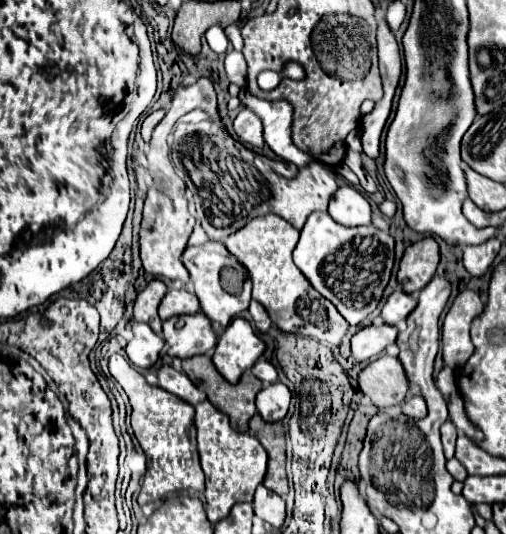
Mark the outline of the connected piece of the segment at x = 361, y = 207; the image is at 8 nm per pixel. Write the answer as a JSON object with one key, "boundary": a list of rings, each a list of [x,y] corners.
{"boundary":[[[355,189],[337,191],[329,201],[329,215],[345,227],[359,227],[371,223],[369,199]]]}

